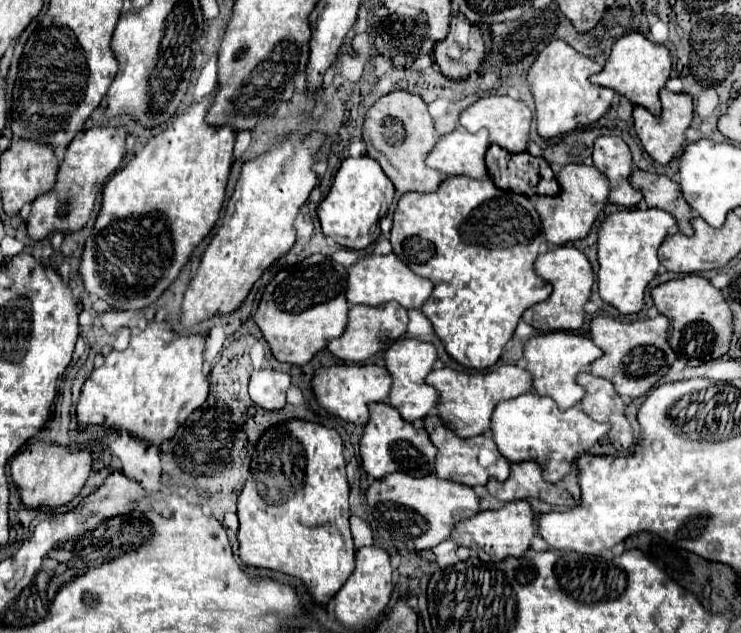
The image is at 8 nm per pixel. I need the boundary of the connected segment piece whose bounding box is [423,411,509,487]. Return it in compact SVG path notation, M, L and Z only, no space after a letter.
M431 411L423 419L423 425L431 437L431 443L437 447L435 475L439 479L451 479L451 481L459 481L463 485L473 487L473 485L485 485L489 481L489 477L495 477L497 481L505 481L509 477L509 461L505 457L501 457L495 441L487 433L469 437L469 439L461 439L453 431L445 429L443 421L439 421L435 411Z

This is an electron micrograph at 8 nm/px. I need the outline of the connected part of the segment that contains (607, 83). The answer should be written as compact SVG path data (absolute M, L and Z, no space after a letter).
M633 31L633 33L627 33L627 35L619 37L613 43L611 55L607 57L607 63L605 63L603 71L597 73L597 75L591 75L589 81L621 93L633 105L643 105L651 113L659 113L661 111L659 91L665 87L665 81L669 79L669 73L671 73L669 49L665 45L655 45L645 35Z

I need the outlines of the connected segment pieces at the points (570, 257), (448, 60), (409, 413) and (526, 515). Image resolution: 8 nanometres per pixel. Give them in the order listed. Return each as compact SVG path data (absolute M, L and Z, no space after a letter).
M555 247L535 259L535 273L549 281L553 287L553 293L549 299L535 303L523 313L523 321L527 321L537 331L575 331L583 325L583 305L591 297L591 285L593 285L593 271L587 261L587 257L575 249L575 247Z
M461 13L451 17L447 39L435 45L435 57L441 73L447 79L467 79L489 55L491 35L489 27L483 31L479 25L469 23Z
M399 339L383 353L383 359L393 381L389 391L389 403L399 411L405 421L423 419L433 407L437 407L439 393L435 393L431 385L425 385L425 377L433 369L431 365L437 359L437 351L431 343L423 343L419 339Z
M511 501L499 509L487 509L473 515L471 519L457 521L449 539L457 547L469 547L473 555L477 555L485 563L487 561L497 563L509 555L521 557L529 549L533 535L535 535L535 527L533 527L531 505L527 501Z

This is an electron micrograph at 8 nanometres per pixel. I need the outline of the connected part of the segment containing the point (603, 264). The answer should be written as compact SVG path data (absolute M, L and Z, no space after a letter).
M623 209L605 217L599 227L597 257L599 257L599 295L619 313L639 313L649 281L657 275L657 249L663 239L677 229L673 217L661 209Z

